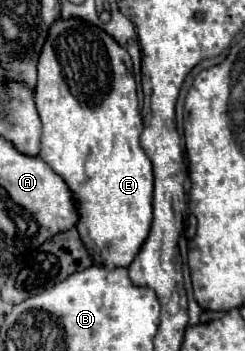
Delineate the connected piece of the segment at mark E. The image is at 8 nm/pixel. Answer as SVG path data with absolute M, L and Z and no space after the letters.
M77 17L57 19L41 49L37 73L35 103L43 121L41 159L65 179L75 195L77 209L81 211L81 223L77 223L77 229L81 239L85 239L85 247L89 247L89 253L93 255L93 263L109 269L129 267L141 249L153 219L153 171L151 161L139 143L143 121L135 93L131 57L101 27Z

